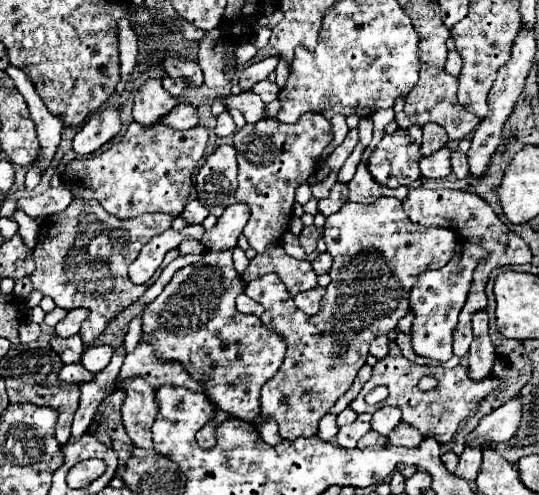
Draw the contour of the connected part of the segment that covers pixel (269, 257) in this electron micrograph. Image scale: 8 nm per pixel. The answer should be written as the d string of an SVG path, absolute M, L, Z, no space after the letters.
M280 243L268 245L264 253L258 253L254 259L250 259L250 265L242 273L242 279L244 279L244 283L248 283L266 273L280 275L280 279L284 281L284 285L292 297L302 291L314 289L318 285L316 283L318 275L314 273L312 263L290 257Z

